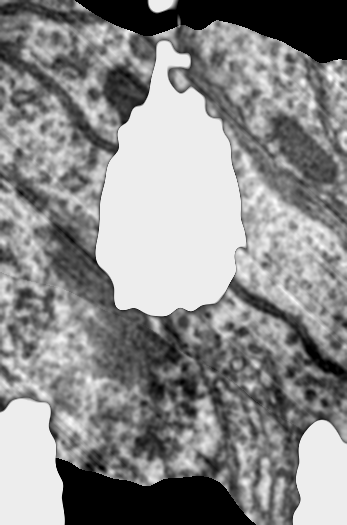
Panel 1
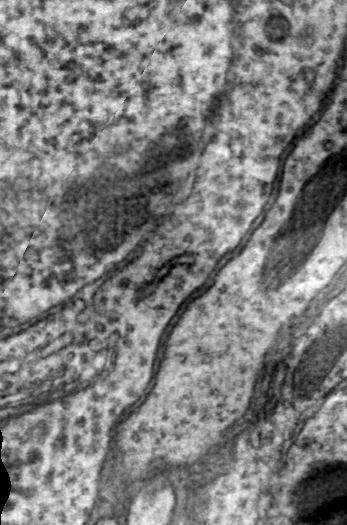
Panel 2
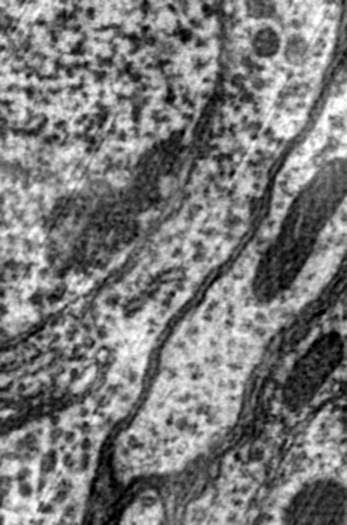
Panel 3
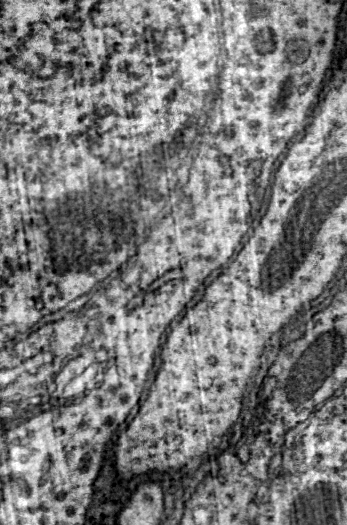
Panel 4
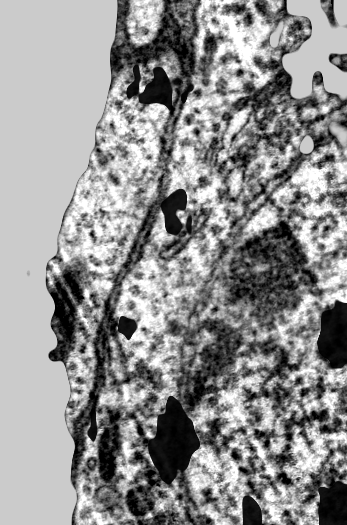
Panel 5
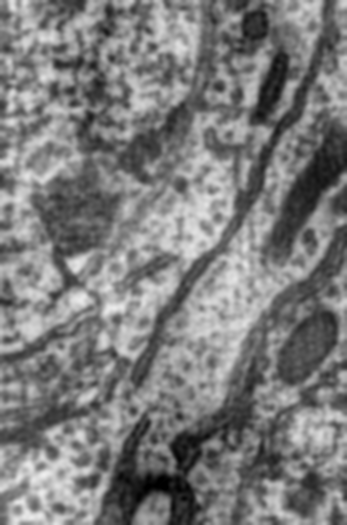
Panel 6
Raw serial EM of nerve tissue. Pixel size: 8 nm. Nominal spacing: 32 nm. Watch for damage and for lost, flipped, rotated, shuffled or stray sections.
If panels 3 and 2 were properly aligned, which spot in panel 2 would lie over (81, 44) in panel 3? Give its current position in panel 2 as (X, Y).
(71, 60)

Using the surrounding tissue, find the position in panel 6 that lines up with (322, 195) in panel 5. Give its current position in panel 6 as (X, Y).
(22, 306)

